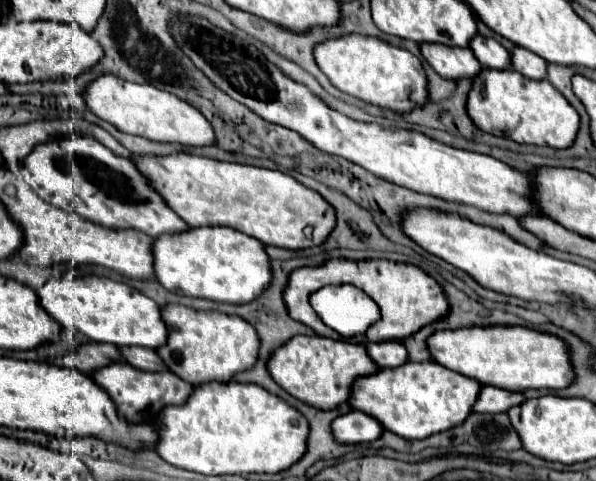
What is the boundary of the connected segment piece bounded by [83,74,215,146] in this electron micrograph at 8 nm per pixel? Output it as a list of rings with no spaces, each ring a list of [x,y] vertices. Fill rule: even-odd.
[[[103,74],[87,84],[83,100],[97,118],[113,124],[127,134],[137,134],[157,142],[179,142],[187,146],[209,146],[215,138],[211,124],[205,120],[203,114],[199,114],[199,110],[151,84],[123,82],[121,78]]]

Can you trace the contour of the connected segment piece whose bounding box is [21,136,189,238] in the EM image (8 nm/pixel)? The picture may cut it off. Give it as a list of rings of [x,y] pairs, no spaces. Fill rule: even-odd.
[[[69,136],[39,144],[21,166],[23,180],[45,202],[67,212],[77,212],[107,228],[133,228],[151,238],[165,232],[183,232],[189,226],[155,194],[129,158],[119,158],[93,138]]]

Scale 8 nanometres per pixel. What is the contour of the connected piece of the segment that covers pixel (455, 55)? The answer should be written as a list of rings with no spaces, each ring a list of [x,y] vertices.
[[[435,42],[419,44],[423,58],[431,64],[431,68],[449,80],[457,78],[473,78],[481,72],[481,64],[475,60],[469,48],[459,46],[443,46]]]

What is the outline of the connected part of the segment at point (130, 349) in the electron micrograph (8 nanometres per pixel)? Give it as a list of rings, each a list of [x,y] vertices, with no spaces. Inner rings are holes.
[[[121,346],[123,350],[123,360],[139,370],[149,370],[149,372],[159,372],[165,368],[161,362],[159,354],[151,348],[141,348],[141,346]]]

